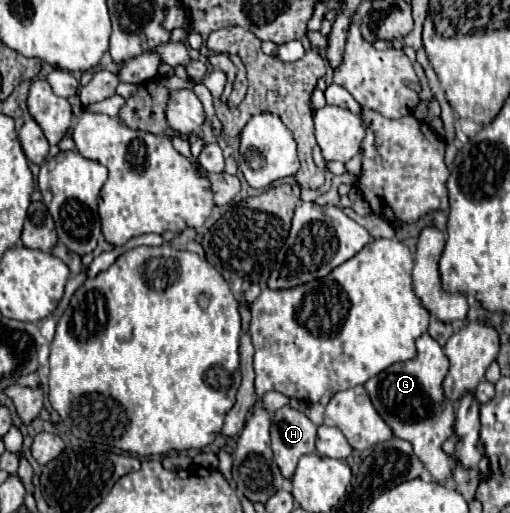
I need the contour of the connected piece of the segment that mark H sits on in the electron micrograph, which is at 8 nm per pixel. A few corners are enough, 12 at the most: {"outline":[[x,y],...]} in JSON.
{"outline":[[284,405],[272,413],[274,461],[290,479],[314,451],[316,425]]}

